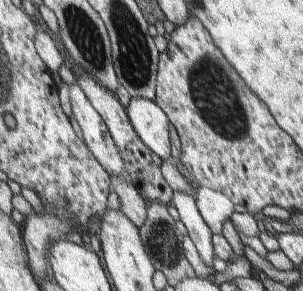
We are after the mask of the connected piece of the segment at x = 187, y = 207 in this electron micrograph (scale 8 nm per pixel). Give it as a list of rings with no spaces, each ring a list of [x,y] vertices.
[[[173,190],[173,192],[171,207],[174,214],[185,227],[190,240],[194,242],[200,260],[213,267],[214,258],[216,258],[213,248],[214,233],[204,221],[198,209],[196,198],[179,191]]]

